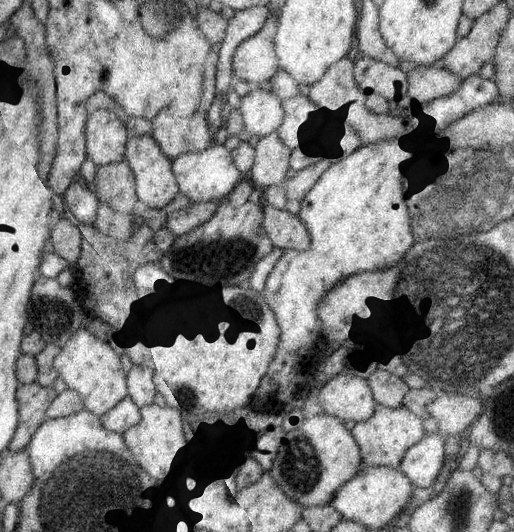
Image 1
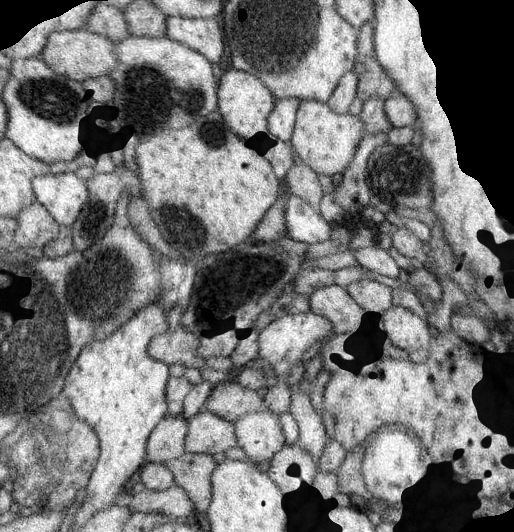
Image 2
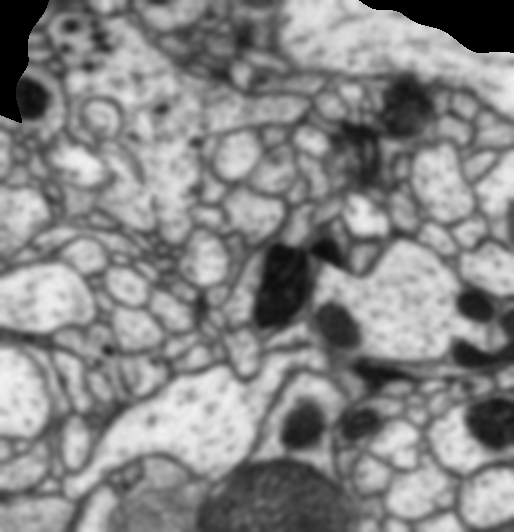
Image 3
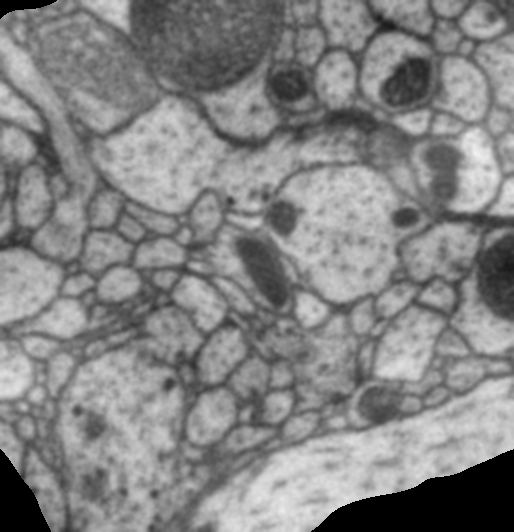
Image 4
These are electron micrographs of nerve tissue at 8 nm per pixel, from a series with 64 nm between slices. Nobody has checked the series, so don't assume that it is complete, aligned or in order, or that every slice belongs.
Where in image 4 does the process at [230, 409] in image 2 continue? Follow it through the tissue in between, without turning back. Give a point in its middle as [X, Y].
[164, 252]

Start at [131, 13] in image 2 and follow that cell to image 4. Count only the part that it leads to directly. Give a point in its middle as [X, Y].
[512, 148]

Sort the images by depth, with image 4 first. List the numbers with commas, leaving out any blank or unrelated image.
4, 1, 3, 2

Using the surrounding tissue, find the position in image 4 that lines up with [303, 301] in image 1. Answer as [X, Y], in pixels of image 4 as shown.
[258, 170]

